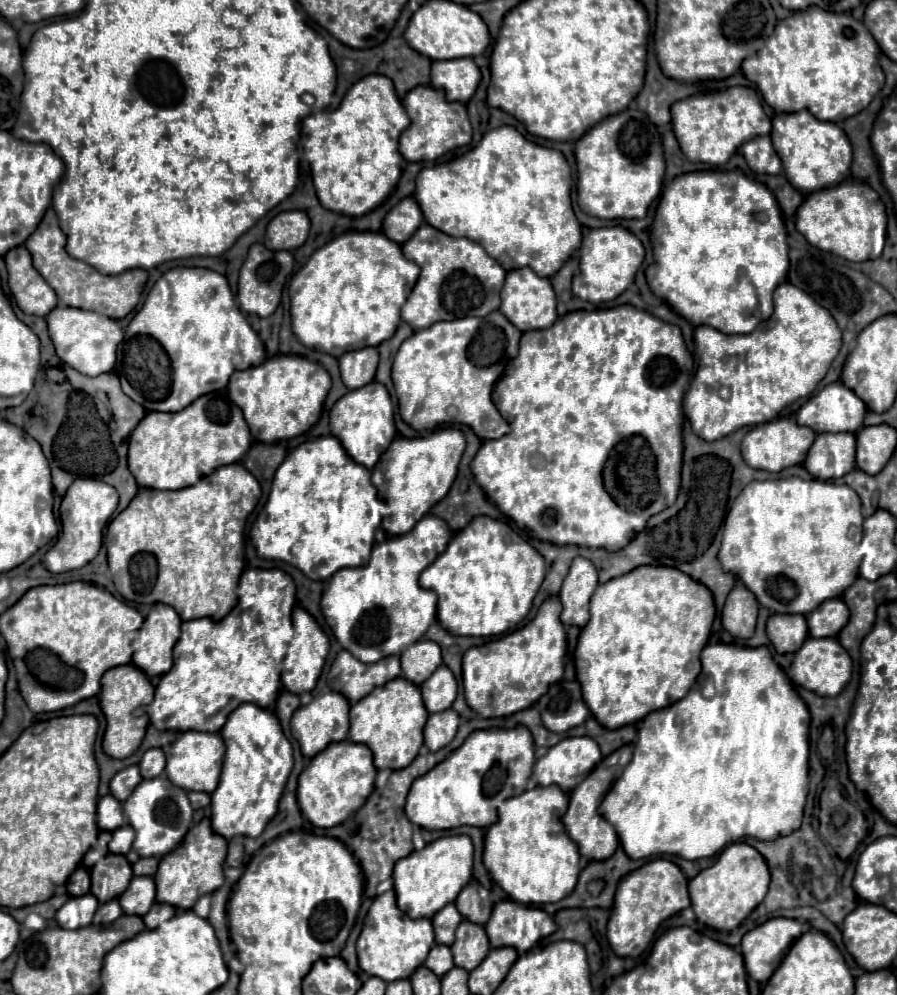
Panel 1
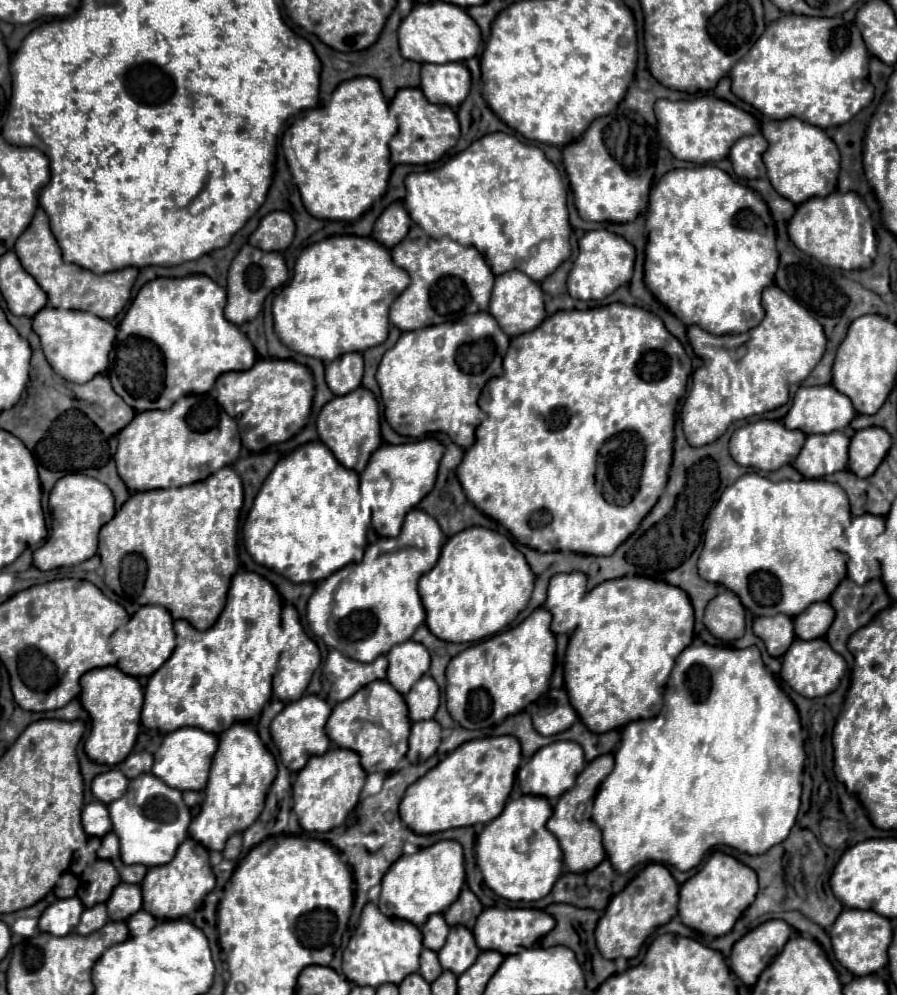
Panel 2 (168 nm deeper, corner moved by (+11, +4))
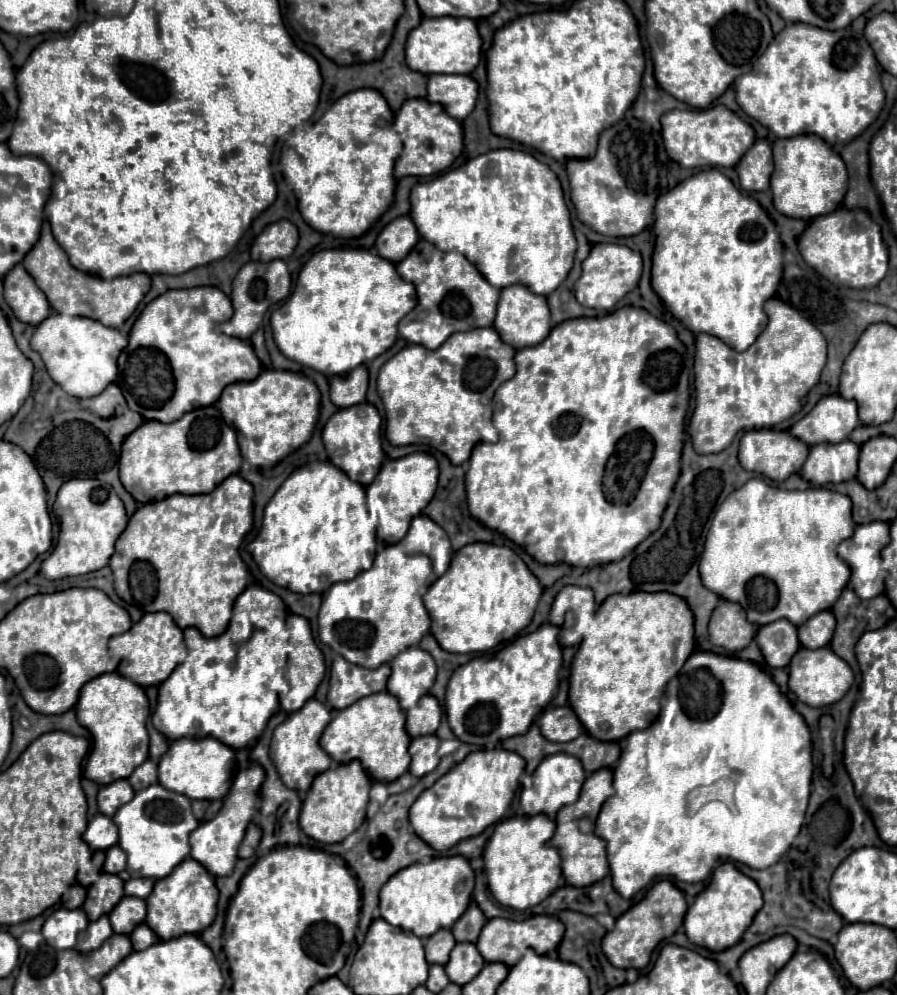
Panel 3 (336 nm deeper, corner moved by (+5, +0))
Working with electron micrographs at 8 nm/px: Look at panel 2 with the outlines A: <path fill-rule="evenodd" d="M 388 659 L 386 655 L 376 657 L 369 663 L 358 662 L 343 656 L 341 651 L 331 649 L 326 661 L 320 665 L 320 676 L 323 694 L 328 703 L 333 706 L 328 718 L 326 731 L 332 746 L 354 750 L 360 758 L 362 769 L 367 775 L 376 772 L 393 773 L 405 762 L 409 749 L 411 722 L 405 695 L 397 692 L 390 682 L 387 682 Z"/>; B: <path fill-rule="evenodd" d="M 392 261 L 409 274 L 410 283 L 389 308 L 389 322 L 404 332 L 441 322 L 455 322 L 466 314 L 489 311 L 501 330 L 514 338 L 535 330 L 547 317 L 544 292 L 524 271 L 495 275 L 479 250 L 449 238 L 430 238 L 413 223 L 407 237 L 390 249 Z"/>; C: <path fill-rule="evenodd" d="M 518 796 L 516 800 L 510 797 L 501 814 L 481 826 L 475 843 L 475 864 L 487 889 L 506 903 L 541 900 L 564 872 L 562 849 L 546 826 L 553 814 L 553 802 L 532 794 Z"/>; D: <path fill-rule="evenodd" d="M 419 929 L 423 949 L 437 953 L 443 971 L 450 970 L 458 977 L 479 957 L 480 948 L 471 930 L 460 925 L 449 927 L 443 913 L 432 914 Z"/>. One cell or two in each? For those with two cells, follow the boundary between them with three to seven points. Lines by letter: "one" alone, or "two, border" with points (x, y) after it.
A: two, border (386, 679), (370, 681), (357, 689), (349, 697), (333, 706)
B: two, border (495, 275), (488, 302), (489, 310)
C: one
D: two, border (450, 927), (446, 939), (437, 953)

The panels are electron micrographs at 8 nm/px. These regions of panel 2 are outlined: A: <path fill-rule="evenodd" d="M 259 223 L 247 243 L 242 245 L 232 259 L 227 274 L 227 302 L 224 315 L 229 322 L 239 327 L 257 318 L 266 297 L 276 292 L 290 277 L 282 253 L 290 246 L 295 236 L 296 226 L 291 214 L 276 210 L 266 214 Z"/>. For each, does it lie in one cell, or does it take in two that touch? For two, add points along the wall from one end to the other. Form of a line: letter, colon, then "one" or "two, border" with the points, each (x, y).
A: two, border (247, 243), (263, 250), (273, 250), (281, 253)

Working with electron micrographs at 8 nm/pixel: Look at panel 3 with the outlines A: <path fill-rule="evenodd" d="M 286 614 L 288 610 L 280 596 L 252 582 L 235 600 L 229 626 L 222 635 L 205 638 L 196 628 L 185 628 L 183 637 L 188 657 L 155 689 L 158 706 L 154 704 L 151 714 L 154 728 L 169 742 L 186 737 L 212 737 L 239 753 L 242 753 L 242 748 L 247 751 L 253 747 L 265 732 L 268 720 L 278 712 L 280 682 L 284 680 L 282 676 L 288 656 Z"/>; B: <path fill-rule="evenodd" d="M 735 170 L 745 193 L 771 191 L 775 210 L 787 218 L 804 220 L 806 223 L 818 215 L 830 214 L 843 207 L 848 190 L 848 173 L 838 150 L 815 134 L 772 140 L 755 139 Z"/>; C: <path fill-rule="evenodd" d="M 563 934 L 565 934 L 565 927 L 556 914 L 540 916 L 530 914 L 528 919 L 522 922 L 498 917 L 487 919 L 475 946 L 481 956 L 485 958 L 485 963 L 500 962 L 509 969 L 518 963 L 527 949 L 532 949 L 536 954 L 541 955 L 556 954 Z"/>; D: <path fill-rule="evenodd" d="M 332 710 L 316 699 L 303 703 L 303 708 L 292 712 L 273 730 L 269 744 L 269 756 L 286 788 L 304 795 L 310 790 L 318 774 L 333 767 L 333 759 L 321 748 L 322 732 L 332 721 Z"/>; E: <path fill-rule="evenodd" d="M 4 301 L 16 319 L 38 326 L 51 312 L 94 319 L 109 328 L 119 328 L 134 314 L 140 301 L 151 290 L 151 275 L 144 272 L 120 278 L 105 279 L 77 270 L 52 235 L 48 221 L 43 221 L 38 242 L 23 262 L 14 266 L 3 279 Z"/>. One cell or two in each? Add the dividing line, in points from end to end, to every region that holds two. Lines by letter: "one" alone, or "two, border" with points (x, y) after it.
A: one
B: two, border (772, 140), (770, 144), (772, 147), (773, 169), (768, 186), (771, 190)
C: one
D: one
E: two, border (21, 262), (25, 271), (45, 296), (52, 311)

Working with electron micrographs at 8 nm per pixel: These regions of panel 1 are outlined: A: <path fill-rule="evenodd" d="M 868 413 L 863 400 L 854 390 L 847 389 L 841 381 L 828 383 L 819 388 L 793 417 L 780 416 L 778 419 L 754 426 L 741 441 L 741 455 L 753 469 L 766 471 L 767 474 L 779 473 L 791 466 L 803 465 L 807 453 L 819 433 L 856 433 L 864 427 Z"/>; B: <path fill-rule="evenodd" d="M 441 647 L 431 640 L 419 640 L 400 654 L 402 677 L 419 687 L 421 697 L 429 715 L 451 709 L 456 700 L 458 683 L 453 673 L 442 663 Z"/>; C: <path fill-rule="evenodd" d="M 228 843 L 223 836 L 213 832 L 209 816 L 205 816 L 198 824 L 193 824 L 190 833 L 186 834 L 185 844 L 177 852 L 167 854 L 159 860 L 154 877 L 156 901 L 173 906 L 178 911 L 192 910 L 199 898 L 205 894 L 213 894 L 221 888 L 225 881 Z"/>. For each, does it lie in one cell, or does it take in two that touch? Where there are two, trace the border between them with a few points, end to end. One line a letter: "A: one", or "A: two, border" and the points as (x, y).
A: two, border (794, 417), (799, 424), (805, 425), (816, 434)
B: two, border (442, 663), (430, 676), (418, 686)
C: one

